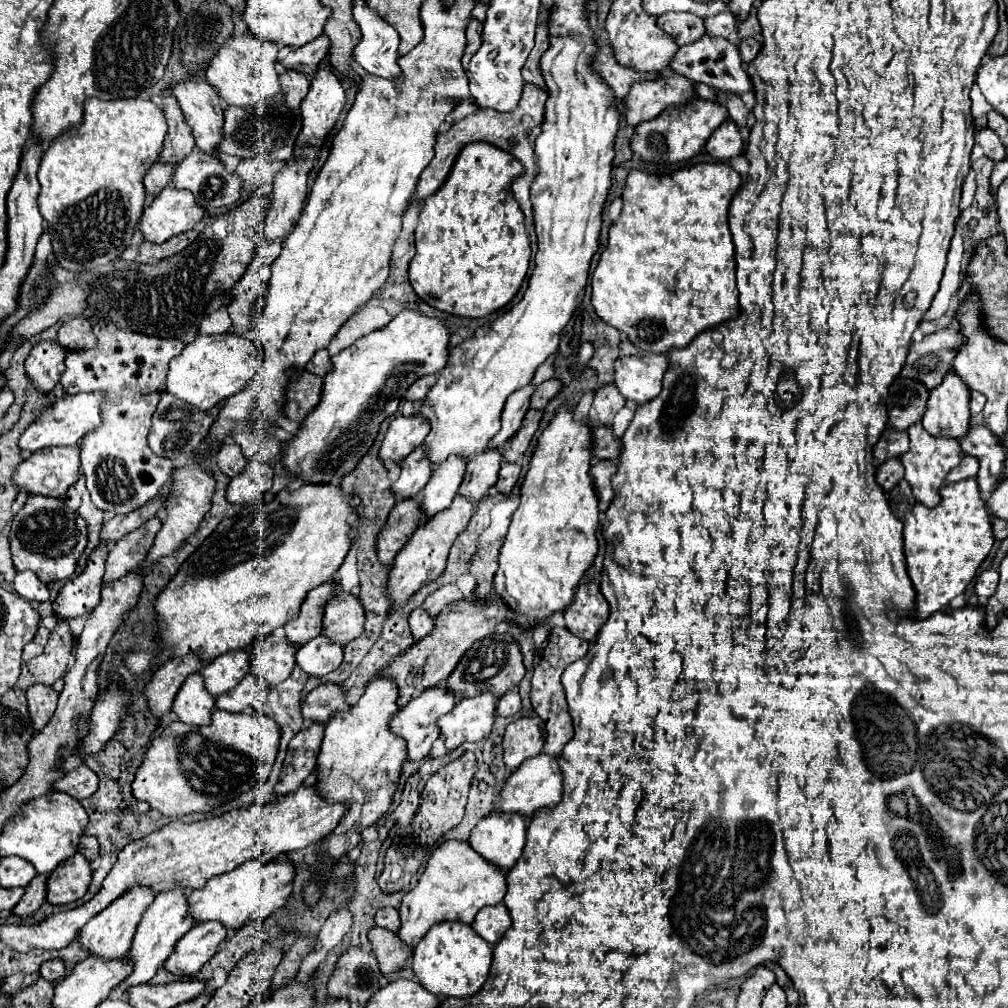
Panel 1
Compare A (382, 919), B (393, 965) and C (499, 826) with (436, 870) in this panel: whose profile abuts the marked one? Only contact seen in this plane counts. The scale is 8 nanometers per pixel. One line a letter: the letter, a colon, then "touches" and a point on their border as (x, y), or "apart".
A: touches (400, 920)
B: touches (403, 941)
C: touches (485, 858)

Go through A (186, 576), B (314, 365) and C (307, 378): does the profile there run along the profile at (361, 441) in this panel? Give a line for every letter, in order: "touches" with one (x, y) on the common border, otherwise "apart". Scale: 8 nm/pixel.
A: touches (322, 482)
B: touches (331, 369)
C: touches (318, 402)

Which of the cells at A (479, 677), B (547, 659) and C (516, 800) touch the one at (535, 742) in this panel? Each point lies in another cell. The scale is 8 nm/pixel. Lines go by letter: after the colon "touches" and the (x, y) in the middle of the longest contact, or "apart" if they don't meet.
A: apart
B: touches (544, 729)
C: touches (524, 760)

